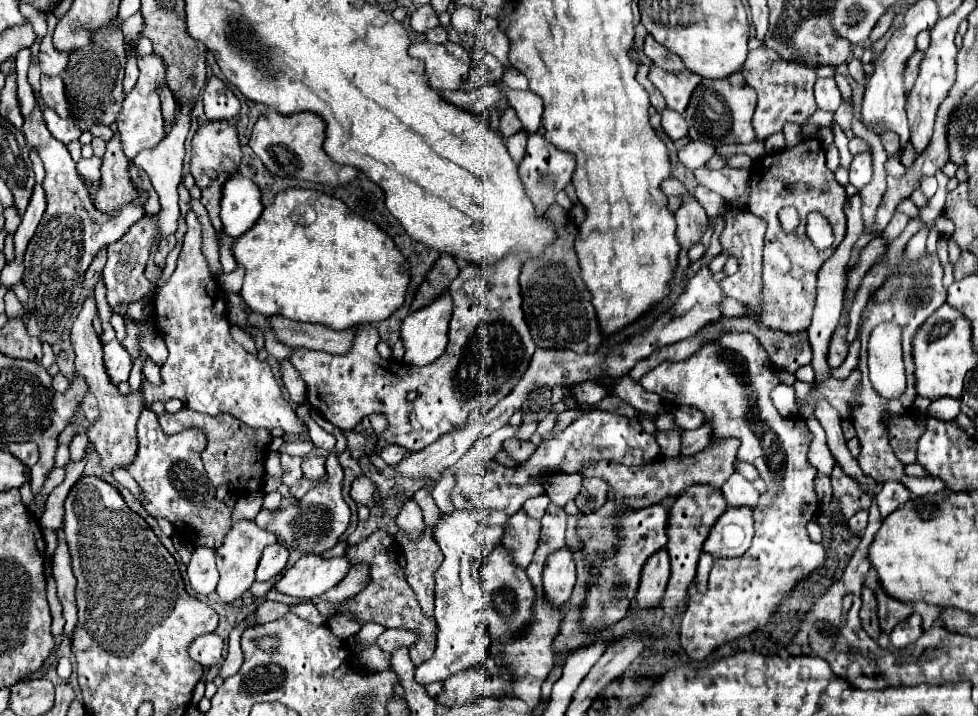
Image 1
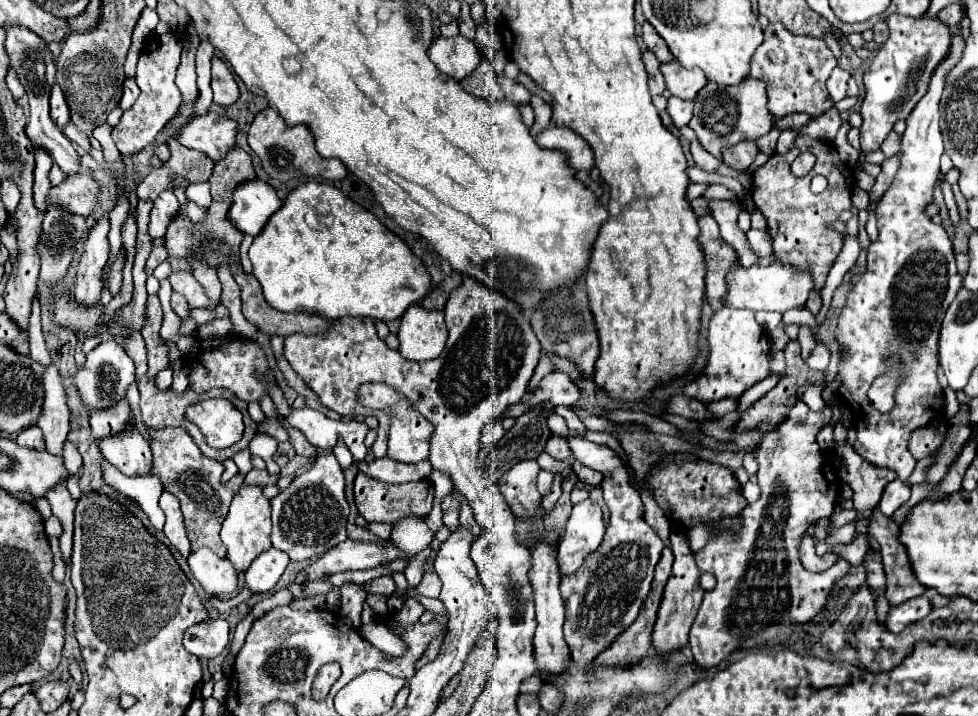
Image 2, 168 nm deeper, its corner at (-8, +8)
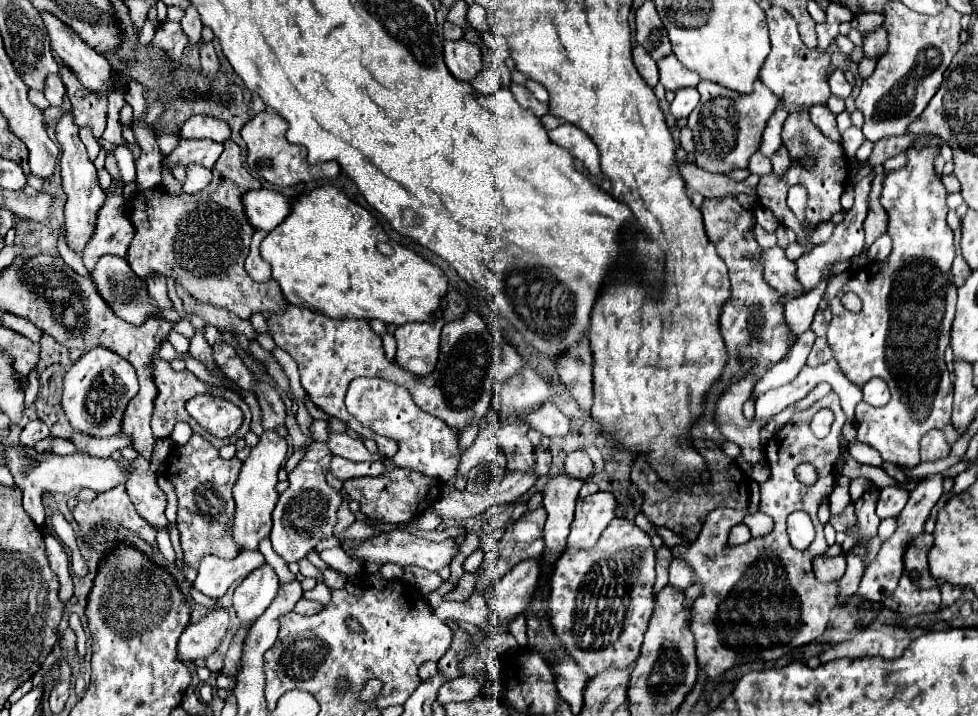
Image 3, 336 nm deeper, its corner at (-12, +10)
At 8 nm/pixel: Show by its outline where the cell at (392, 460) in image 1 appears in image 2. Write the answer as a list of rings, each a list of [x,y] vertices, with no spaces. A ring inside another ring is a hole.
[[[368,383],[368,385],[360,385],[358,401],[368,409],[384,409],[384,413],[390,417],[390,431],[388,431],[388,457],[390,459],[398,463],[408,463],[408,465],[416,465],[428,459],[430,437],[432,437],[434,427],[432,423],[428,423],[428,419],[424,419],[412,407],[412,403],[400,391],[396,391],[394,387],[386,383]]]

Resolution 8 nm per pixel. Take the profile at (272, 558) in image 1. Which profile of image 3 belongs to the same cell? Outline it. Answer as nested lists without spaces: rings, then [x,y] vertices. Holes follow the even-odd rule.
[[[264,563],[260,569],[250,573],[234,591],[234,609],[242,621],[254,623],[272,603],[272,597],[276,597],[276,589],[280,587],[280,579],[276,571]]]

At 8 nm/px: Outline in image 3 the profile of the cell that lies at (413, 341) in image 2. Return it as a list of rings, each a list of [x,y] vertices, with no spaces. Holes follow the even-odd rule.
[[[436,319],[432,323],[406,323],[394,333],[398,351],[396,363],[414,375],[428,375],[434,371],[440,351],[440,333],[444,321]]]

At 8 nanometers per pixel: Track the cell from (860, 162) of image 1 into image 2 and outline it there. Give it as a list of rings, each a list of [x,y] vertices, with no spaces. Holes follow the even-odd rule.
[[[890,15],[886,19],[890,29],[888,41],[874,53],[872,65],[864,73],[864,99],[860,105],[862,125],[860,143],[862,151],[874,151],[892,131],[898,119],[906,119],[922,95],[928,91],[928,83],[936,67],[950,53],[952,31],[938,17],[914,19],[904,15]]]

